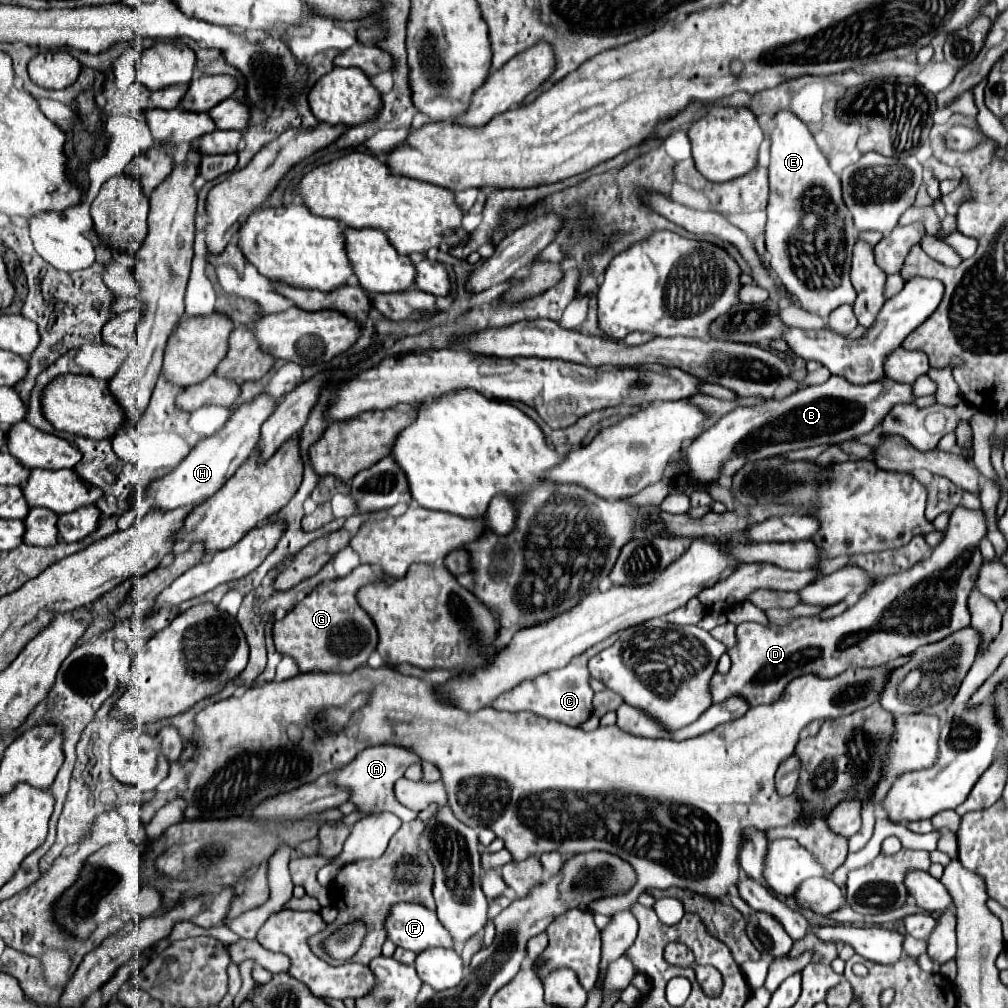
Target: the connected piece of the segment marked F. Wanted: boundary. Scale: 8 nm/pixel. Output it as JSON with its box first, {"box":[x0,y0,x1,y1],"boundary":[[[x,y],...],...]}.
{"box":[385,903,453,953],"boundary":[[[401,903],[389,909],[385,933],[387,939],[395,943],[395,947],[415,953],[421,953],[429,947],[453,947],[453,939],[437,919],[435,911],[415,903]]]}

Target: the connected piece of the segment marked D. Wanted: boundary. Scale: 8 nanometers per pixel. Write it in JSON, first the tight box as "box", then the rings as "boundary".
{"box":[711,509,1001,707],"boundary":[[[955,509],[949,519],[947,537],[945,541],[933,549],[931,557],[921,563],[917,563],[913,569],[889,575],[883,581],[877,581],[873,587],[867,589],[867,595],[857,601],[853,607],[849,607],[845,613],[833,619],[819,619],[819,617],[797,617],[787,625],[759,625],[759,623],[741,623],[737,625],[737,645],[729,649],[731,657],[731,669],[727,675],[715,673],[711,679],[711,695],[713,703],[725,701],[727,697],[741,695],[749,701],[751,707],[773,703],[781,697],[783,689],[789,681],[795,677],[801,677],[805,673],[817,673],[819,677],[835,677],[837,673],[843,673],[849,669],[849,665],[861,665],[861,667],[873,667],[883,665],[885,661],[891,661],[893,657],[903,657],[913,653],[913,649],[921,645],[929,645],[935,641],[945,639],[947,635],[955,633],[957,629],[963,629],[969,625],[969,609],[967,609],[967,597],[973,589],[973,573],[979,571],[979,579],[975,587],[989,597],[989,589],[997,585],[997,581],[989,581],[993,577],[993,569],[1001,569],[999,561],[991,561],[983,565],[983,555],[979,553],[979,543],[987,535],[987,521],[983,509]]]}

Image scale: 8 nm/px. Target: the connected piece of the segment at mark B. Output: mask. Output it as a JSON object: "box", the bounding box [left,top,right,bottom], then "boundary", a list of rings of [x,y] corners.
{"box":[685,375,911,483],"boundary":[[[833,375],[821,385],[801,387],[783,399],[761,401],[751,407],[739,405],[689,445],[685,473],[695,481],[709,483],[717,481],[721,475],[731,477],[747,461],[759,461],[813,445],[855,439],[873,431],[893,405],[909,403],[911,399],[911,385],[891,379],[867,385],[851,385],[847,379]]]}

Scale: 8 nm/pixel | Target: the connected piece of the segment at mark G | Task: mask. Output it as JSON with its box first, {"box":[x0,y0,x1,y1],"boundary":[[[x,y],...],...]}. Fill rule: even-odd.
{"box":[273,565,385,673],"boundary":[[[359,565],[343,579],[333,579],[327,585],[321,583],[311,589],[311,595],[307,595],[303,601],[299,601],[281,621],[273,623],[273,643],[275,649],[281,655],[291,655],[301,671],[323,671],[323,673],[351,673],[357,667],[365,665],[369,655],[377,647],[377,629],[369,629],[369,615],[359,607],[355,593],[359,587],[367,583],[375,583],[385,579],[383,573],[375,571],[371,565]]]}

